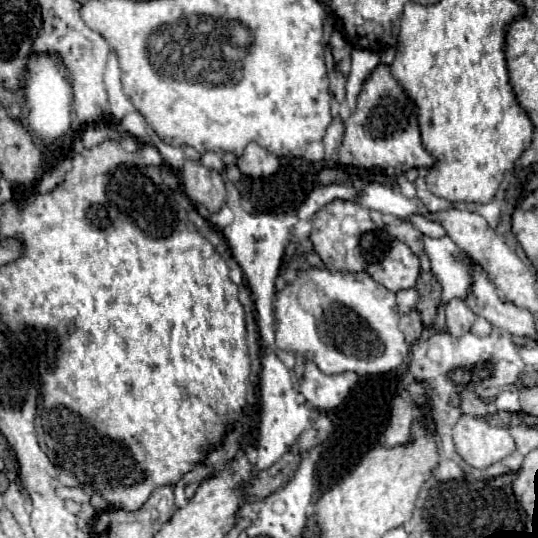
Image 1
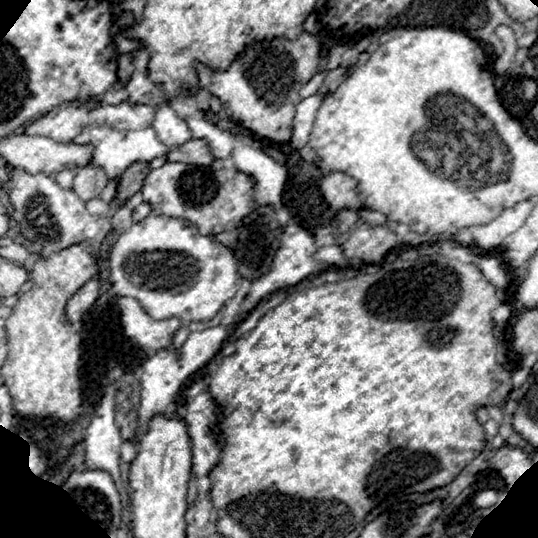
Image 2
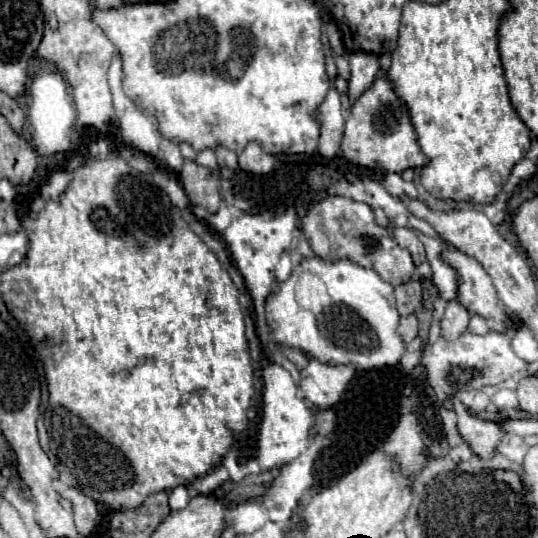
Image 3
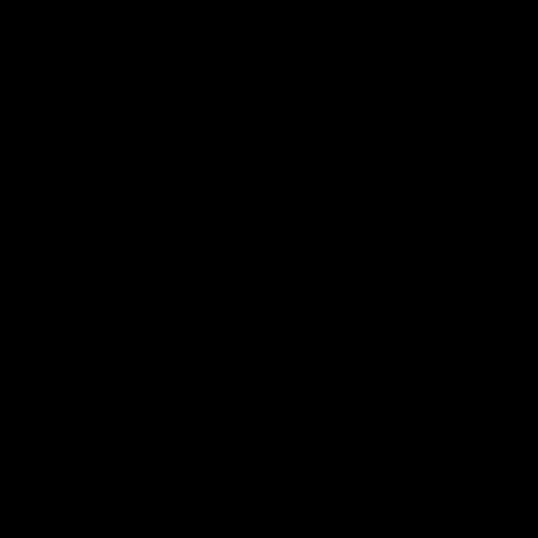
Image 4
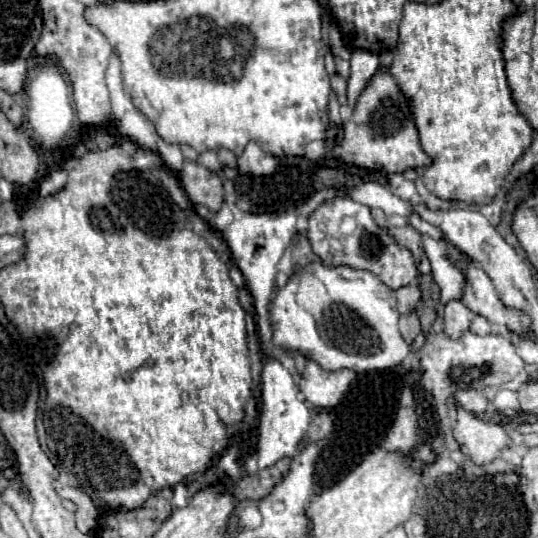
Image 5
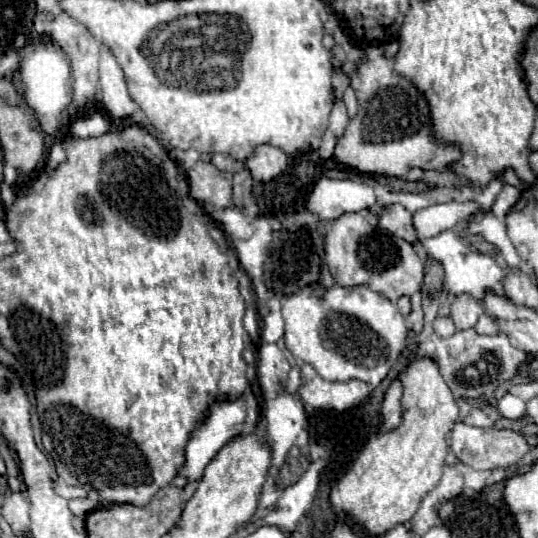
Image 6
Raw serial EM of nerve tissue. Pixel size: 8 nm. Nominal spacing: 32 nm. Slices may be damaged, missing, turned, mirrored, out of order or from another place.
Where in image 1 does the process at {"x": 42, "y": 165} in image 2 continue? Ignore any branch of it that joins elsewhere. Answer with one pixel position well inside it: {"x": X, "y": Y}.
{"x": 482, "y": 298}

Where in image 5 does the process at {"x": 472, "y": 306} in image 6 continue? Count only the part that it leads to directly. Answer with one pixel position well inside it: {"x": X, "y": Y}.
{"x": 457, "y": 320}

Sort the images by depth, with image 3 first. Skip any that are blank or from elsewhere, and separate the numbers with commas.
3, 5, 1, 2, 6

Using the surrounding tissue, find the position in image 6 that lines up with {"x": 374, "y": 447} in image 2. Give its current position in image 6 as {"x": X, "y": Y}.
{"x": 75, "y": 341}

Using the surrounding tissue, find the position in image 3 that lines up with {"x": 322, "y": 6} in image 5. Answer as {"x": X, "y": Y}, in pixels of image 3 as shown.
{"x": 322, "y": 6}

